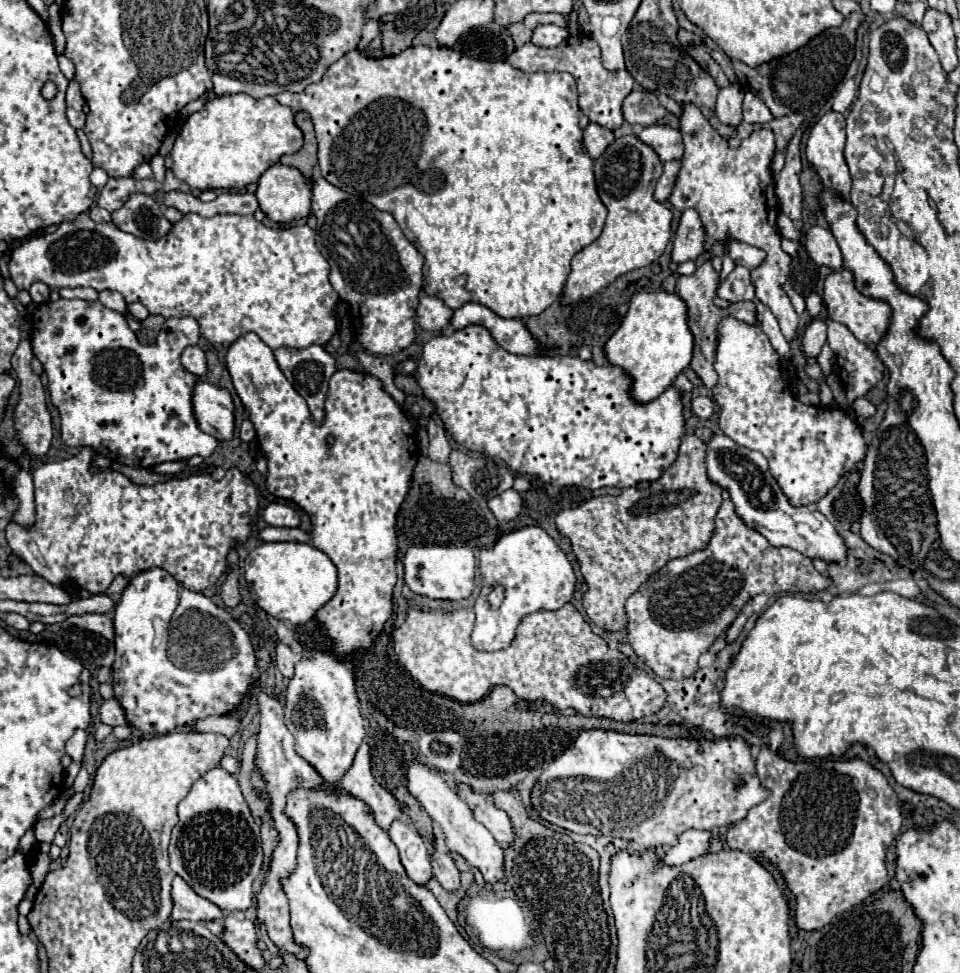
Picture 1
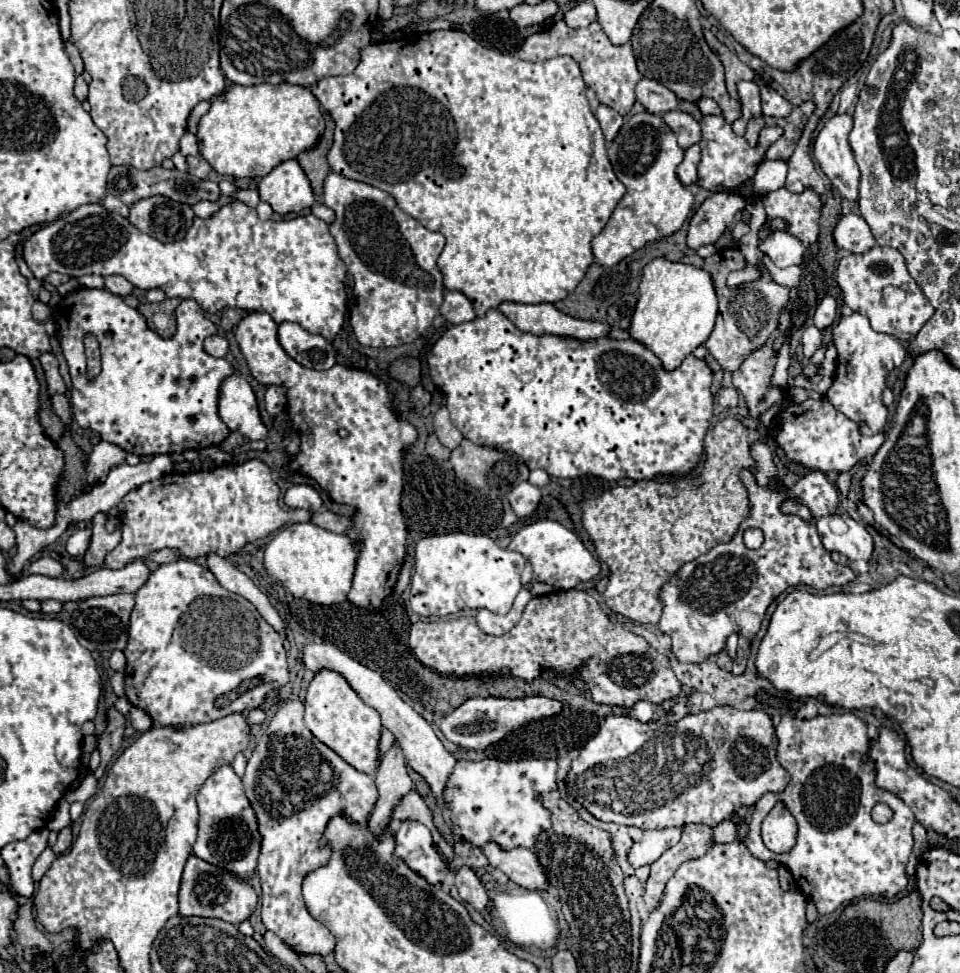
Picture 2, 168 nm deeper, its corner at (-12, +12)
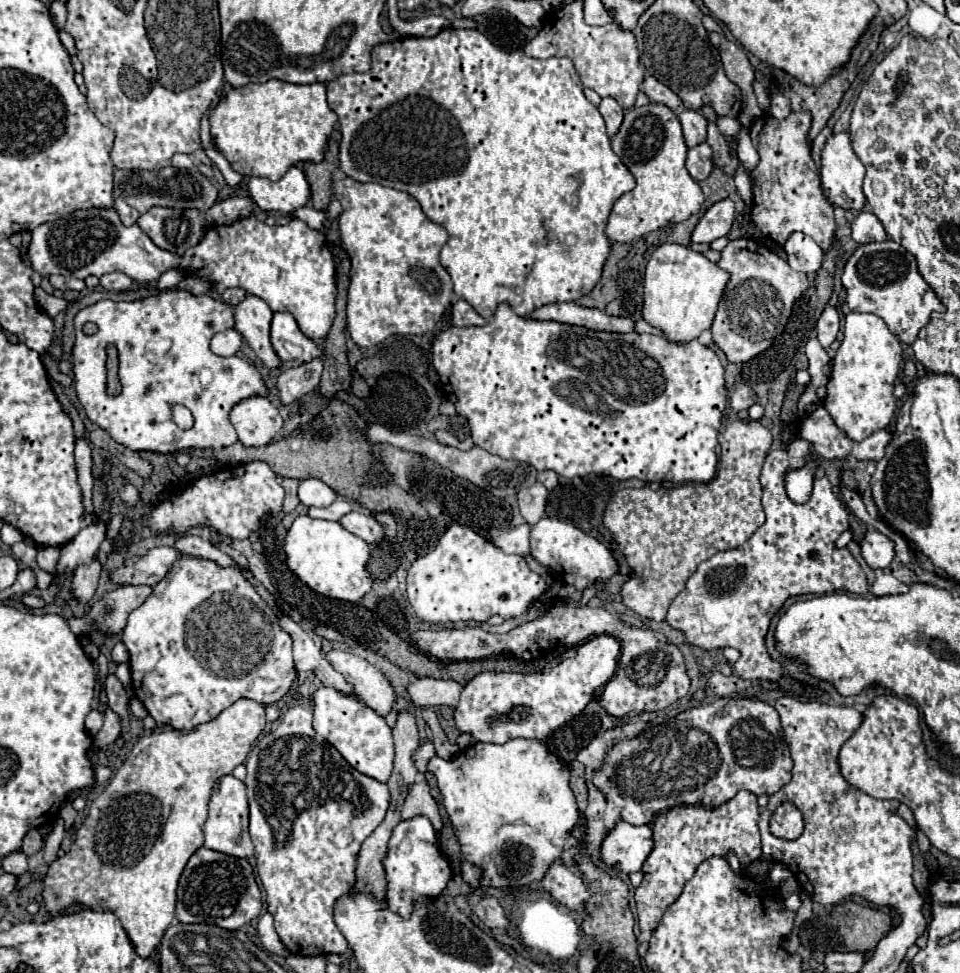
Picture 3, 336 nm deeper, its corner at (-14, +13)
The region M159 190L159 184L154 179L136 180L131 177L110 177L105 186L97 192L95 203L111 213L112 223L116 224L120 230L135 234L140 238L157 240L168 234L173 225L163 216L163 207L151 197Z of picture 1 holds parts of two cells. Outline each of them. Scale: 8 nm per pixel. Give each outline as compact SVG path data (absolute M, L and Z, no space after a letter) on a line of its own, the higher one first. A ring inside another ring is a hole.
M110 177L105 186L97 192L95 203L103 210L111 213L114 210L119 210L132 193L142 192L153 195L159 190L159 184L154 179L136 180L131 177Z
M142 192L132 193L119 210L111 212L111 221L124 232L151 240L168 234L173 225L163 216L163 207Z

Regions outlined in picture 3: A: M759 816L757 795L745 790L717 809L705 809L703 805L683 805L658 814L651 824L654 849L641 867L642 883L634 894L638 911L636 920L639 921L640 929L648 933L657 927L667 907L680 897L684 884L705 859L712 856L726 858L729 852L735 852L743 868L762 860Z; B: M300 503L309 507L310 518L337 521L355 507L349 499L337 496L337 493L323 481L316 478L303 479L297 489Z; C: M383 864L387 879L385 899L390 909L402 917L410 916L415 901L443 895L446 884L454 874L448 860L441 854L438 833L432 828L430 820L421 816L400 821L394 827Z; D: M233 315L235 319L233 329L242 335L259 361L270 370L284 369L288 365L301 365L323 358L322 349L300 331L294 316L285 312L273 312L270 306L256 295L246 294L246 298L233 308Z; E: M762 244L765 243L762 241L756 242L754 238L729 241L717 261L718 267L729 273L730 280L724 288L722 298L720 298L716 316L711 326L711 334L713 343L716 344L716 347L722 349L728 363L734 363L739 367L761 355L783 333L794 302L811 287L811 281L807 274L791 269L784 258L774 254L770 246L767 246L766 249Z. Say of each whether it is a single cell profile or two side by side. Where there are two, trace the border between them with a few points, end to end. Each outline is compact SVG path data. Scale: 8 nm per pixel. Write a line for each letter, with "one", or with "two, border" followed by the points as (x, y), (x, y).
A: one
B: two, border (337, 497), (327, 506), (309, 507)
C: one
D: two, border (274, 312), (269, 329), (271, 346), (286, 365)
E: one

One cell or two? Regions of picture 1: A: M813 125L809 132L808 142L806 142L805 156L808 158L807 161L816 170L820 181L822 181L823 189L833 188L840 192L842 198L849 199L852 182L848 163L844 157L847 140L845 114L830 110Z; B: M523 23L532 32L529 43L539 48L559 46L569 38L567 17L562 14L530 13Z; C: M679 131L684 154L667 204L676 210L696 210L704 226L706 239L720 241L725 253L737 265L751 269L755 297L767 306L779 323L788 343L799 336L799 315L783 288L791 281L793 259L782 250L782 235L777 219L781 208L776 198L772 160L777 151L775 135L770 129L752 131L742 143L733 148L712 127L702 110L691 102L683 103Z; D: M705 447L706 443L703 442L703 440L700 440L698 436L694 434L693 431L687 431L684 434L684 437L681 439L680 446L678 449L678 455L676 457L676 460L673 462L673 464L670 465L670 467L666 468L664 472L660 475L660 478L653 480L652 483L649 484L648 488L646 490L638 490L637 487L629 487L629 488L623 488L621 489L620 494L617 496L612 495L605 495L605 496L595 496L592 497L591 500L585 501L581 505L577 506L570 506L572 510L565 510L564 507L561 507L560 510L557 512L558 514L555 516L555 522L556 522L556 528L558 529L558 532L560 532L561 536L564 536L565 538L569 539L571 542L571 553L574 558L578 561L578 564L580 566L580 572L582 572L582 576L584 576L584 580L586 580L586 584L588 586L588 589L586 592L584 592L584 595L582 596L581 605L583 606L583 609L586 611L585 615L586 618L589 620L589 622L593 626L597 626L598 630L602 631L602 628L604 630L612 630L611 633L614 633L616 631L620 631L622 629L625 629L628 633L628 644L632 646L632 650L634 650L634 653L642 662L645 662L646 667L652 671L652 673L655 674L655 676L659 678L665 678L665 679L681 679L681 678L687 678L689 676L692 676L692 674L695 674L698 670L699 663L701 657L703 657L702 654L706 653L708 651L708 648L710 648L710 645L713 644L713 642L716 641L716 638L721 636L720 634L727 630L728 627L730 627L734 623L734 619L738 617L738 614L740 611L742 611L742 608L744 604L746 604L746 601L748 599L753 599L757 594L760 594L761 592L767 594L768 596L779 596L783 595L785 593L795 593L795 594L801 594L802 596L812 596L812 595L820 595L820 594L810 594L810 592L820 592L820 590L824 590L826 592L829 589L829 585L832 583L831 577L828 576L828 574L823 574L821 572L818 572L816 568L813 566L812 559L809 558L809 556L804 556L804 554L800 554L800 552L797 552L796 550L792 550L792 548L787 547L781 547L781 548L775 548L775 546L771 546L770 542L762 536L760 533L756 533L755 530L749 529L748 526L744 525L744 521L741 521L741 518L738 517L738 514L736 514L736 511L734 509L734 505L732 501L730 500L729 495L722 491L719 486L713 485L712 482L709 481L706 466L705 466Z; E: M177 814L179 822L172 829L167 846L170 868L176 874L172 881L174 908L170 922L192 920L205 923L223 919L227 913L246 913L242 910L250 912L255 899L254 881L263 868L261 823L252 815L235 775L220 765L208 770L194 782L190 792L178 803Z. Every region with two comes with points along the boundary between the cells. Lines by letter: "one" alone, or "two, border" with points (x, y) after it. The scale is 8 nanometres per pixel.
A: one
B: two, border (566, 27), (561, 27), (554, 23), (544, 23), (536, 25), (531, 31)
C: two, border (720, 241), (723, 238), (732, 238), (758, 247), (764, 253), (763, 260), (751, 269)
D: two, border (724, 492), (707, 543), (700, 549), (670, 559), (625, 600), (625, 629)
E: two, border (176, 875), (179, 875), (198, 894), (215, 903), (226, 913)

